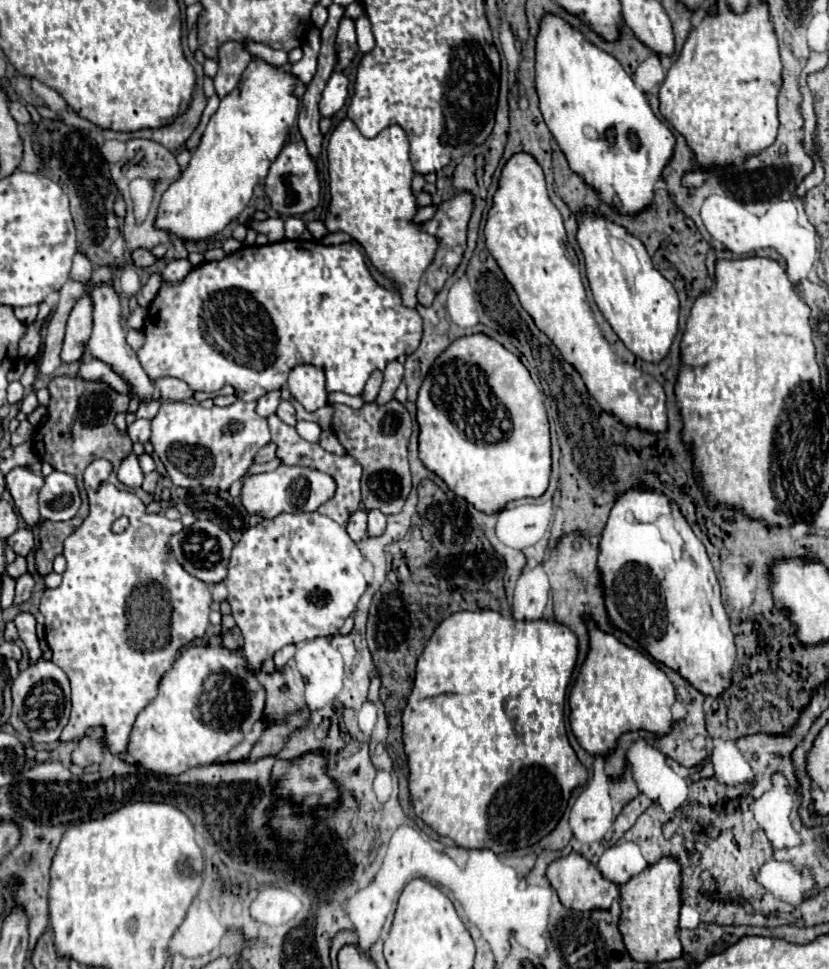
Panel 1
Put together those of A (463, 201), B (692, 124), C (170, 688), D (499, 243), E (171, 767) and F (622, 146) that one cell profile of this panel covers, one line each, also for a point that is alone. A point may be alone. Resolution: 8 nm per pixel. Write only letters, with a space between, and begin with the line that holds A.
A
B
C E
D
F

